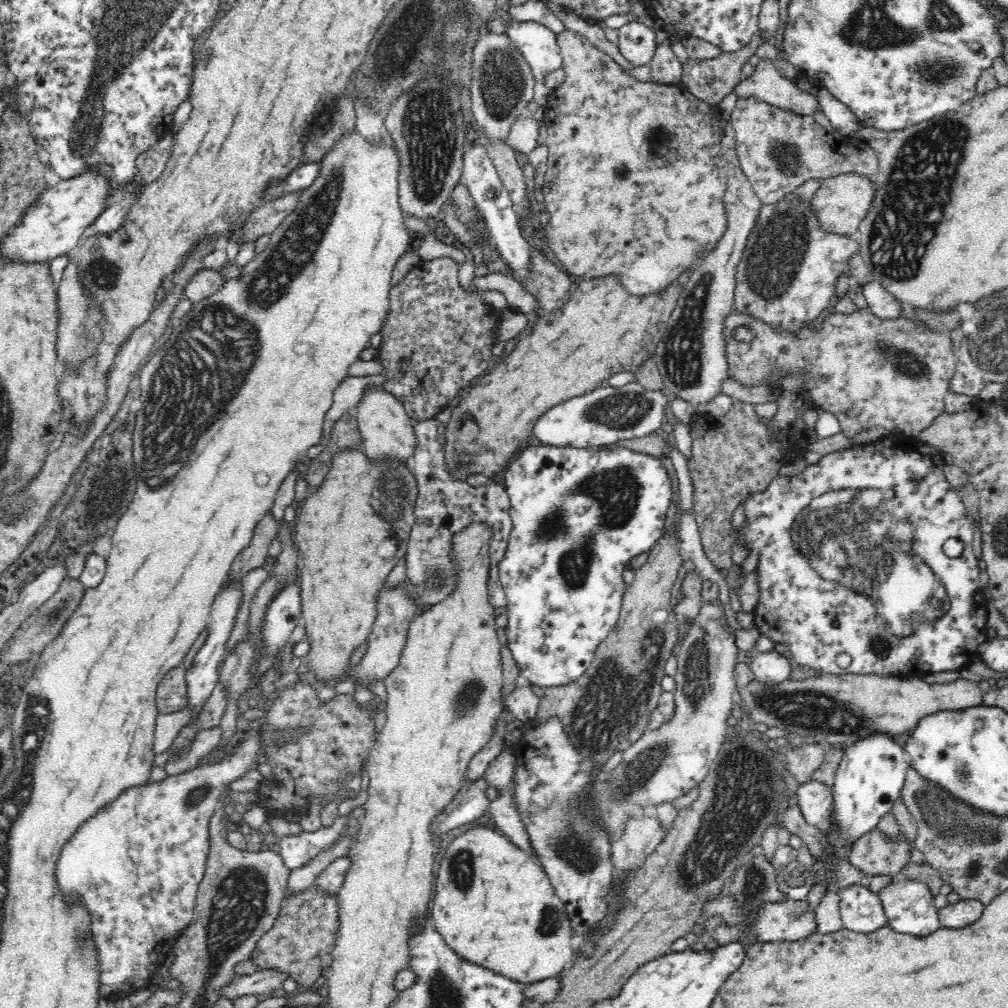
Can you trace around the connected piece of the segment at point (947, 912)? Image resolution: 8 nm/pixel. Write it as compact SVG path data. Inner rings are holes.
M960 899L940 910L942 926L959 929L980 920L985 910L984 903L976 899Z

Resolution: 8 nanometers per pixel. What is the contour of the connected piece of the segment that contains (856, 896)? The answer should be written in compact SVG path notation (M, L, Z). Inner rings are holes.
M852 885L839 890L843 927L859 933L888 927L888 916L878 893Z

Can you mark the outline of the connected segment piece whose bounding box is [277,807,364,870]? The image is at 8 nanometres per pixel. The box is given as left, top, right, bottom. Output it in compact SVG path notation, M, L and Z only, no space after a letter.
M364 808L356 809L353 813L338 816L328 828L321 827L316 832L302 830L300 834L288 834L280 839L277 849L284 857L284 863L290 870L302 866L323 848L332 844L334 840L344 834L346 830L352 831L361 820Z

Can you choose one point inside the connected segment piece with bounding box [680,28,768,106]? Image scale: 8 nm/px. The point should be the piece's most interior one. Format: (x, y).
(726, 69)

